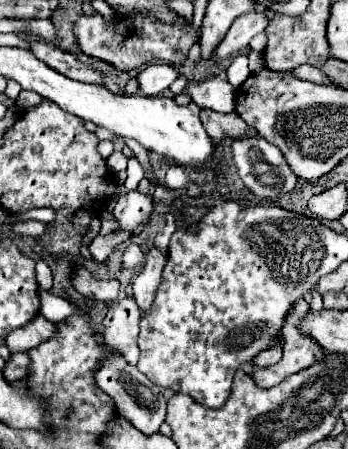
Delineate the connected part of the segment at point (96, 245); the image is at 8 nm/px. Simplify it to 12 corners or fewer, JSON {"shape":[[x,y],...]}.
{"shape":[[128,231],[98,235],[88,246],[103,263],[115,248],[129,238]]}

